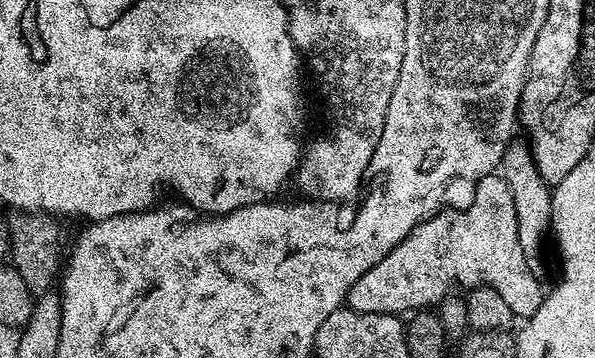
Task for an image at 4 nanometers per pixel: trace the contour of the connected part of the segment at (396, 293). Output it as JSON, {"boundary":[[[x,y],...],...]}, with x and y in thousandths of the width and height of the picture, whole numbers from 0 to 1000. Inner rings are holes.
{"boundary":[[[830,480],[805,503],[798,559],[788,578],[782,587],[739,587],[731,603],[703,626],[671,682],[664,682],[664,693],[657,693],[657,704],[650,704],[650,715],[644,715],[637,737],[617,749],[617,760],[610,760],[610,771],[603,771],[603,782],[597,782],[587,810],[583,855],[588,866],[612,877],[681,883],[746,844],[756,830],[760,810],[755,807],[760,799],[822,799],[839,816],[839,827],[845,827],[852,860],[859,860],[864,883],[886,894],[899,883],[913,830],[913,807],[903,788],[908,788],[904,768],[894,765],[886,749],[879,690],[872,684],[872,626],[866,615],[866,559],[859,559],[859,525],[849,494]]]}

